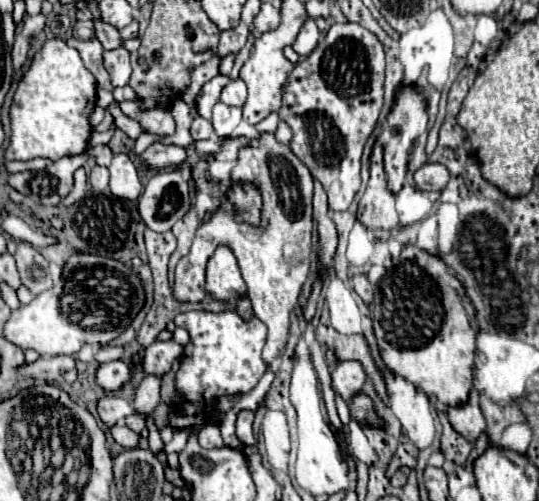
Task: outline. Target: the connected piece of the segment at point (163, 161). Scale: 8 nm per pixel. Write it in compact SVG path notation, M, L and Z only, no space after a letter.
M153 143L147 147L147 151L141 155L141 161L153 169L165 169L165 167L177 167L181 161L185 161L185 149L175 145L161 145Z

